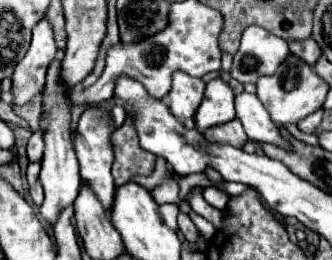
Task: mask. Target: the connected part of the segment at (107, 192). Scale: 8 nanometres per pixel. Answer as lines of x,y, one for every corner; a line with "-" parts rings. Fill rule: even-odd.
89,106
81,114
81,118
79,118
79,124
77,124
77,130
75,130
75,138
73,138
77,160
79,160
79,166
81,166
81,178
91,184
93,192
103,202
105,210
111,208
113,194
115,194
115,184
113,184
113,176
111,176
111,164
113,164
111,134
115,130
115,124
113,124
110,113
104,113
101,116
101,112
97,108
91,108
-
93,120
97,120
97,122
93,122

